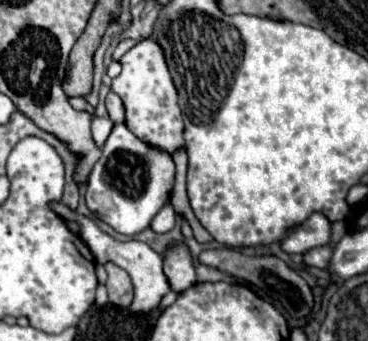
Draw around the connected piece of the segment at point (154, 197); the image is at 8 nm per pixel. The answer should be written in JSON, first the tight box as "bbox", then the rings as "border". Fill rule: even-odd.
{"bbox":[87,124,175,236],"border":[[[115,124],[103,154],[93,166],[87,182],[87,208],[117,232],[133,236],[145,230],[157,212],[169,202],[175,182],[175,164],[169,152],[139,140],[125,124]],[[133,178],[133,196],[131,196]]]}

